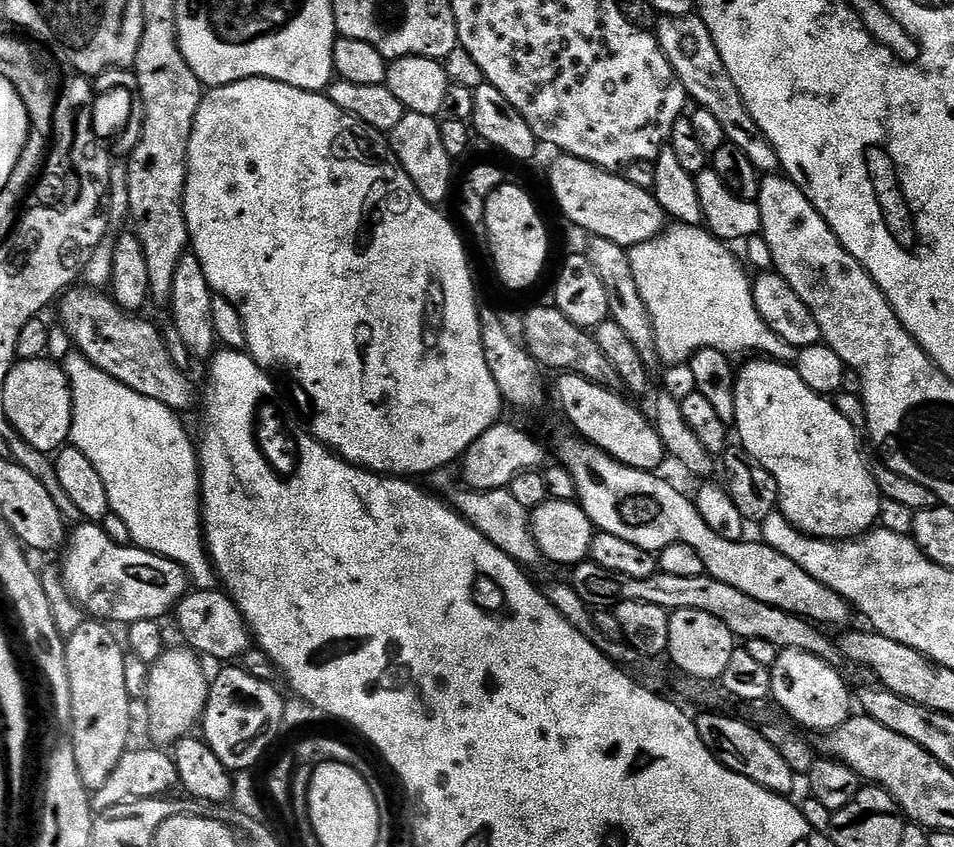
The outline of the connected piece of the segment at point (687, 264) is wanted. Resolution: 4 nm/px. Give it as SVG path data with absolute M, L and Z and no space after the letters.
M677 223L667 227L659 236L654 238L651 242L640 244L634 249L631 249L630 262L632 264L632 274L635 278L639 294L643 298L655 328L655 353L659 354L662 361L666 362L665 365L681 365L687 363L696 353L700 350L713 350L720 354L725 355L727 358L733 358L738 354L744 353L750 349L756 342L756 332L764 333L767 331L767 324L761 320L757 312L756 303L753 298L753 281L751 275L748 276L745 268L741 262L729 252L729 248L723 241L717 239L707 229L699 225L687 225L684 223Z

